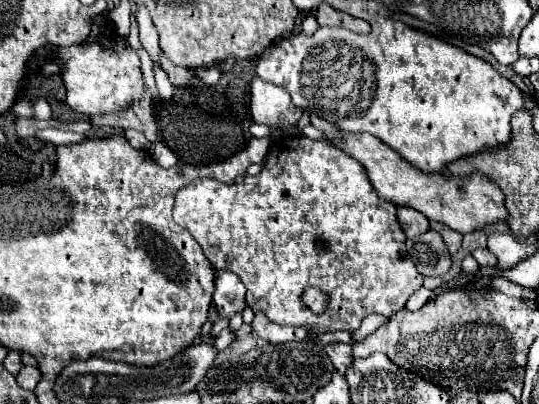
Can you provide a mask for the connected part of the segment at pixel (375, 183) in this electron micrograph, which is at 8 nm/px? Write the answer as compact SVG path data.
M323 130L323 138L363 164L367 178L381 200L397 206L409 206L445 224L461 234L473 232L485 224L505 222L507 208L503 206L503 192L487 178L455 178L451 174L425 174L415 166L405 162L395 150L383 144L377 136L367 132L343 132L343 130Z

